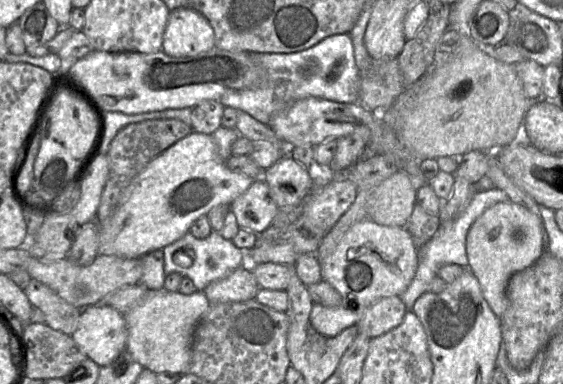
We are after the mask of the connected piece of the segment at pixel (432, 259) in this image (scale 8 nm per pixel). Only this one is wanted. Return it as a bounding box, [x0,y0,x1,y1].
[400,187,508,311]

